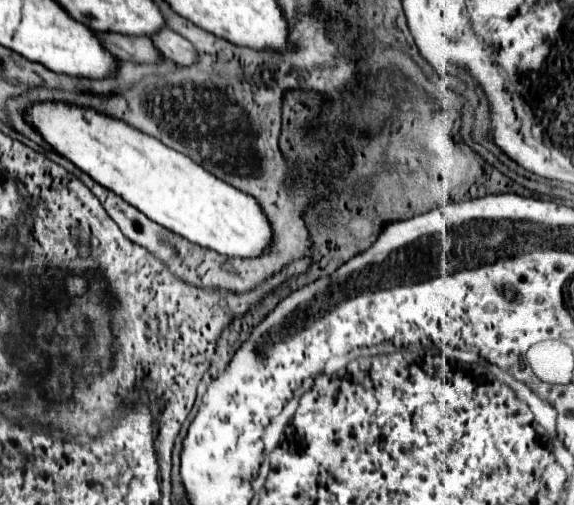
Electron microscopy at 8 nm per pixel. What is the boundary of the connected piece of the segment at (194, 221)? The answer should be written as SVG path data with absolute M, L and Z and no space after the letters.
M35 104L25 118L61 156L87 172L95 182L185 240L221 256L243 260L271 252L275 230L253 196L229 186L153 136L141 134L125 126L125 122L105 118L95 110L67 104Z

